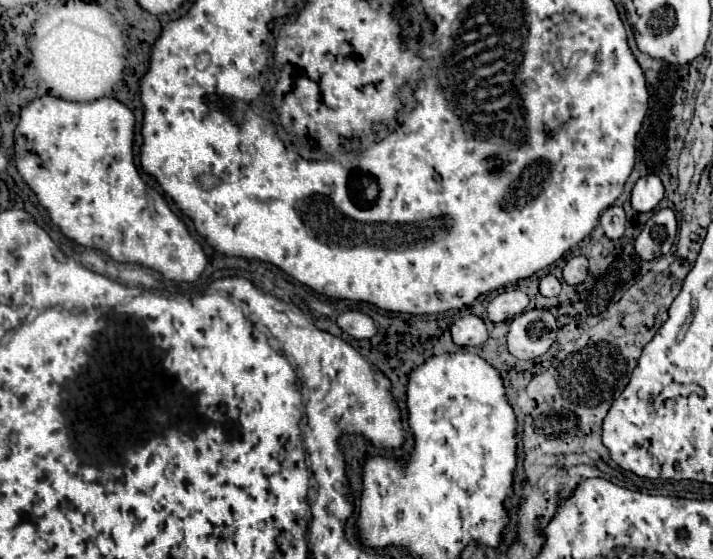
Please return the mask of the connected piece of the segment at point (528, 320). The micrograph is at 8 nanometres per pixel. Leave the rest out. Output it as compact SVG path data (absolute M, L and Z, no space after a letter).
M532 309L510 323L508 351L518 359L536 359L556 341L558 321L548 309Z

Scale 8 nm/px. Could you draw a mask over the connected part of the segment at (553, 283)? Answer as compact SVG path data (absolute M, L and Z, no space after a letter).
M546 275L542 281L540 281L540 293L544 297L556 297L560 293L560 281L554 277L554 275Z

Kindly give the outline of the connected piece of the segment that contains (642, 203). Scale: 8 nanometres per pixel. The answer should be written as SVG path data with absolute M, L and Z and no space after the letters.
M656 175L640 177L632 191L632 207L634 211L652 211L660 199L664 197L662 181Z

